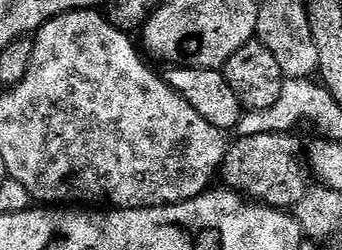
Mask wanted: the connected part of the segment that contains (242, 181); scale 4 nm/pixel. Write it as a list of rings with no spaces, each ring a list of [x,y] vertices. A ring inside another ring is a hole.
[[[293,133],[265,134],[238,138],[229,143],[222,161],[220,178],[223,178],[225,189],[233,190],[243,198],[265,204],[273,210],[290,212],[299,204],[308,192],[306,178],[308,170],[304,165],[304,146]]]

